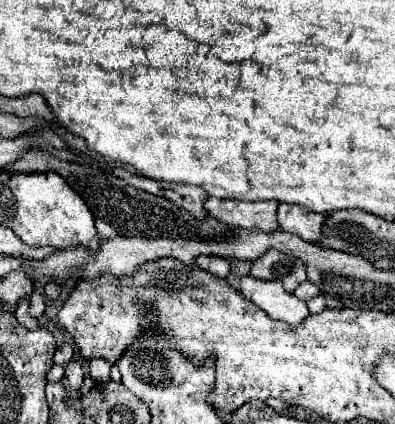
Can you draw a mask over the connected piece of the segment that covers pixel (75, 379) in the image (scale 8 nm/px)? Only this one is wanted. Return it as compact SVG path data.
M72 360L64 372L64 378L62 378L62 384L68 388L68 390L80 390L82 386L82 380L84 380L84 370L80 366L80 362Z

